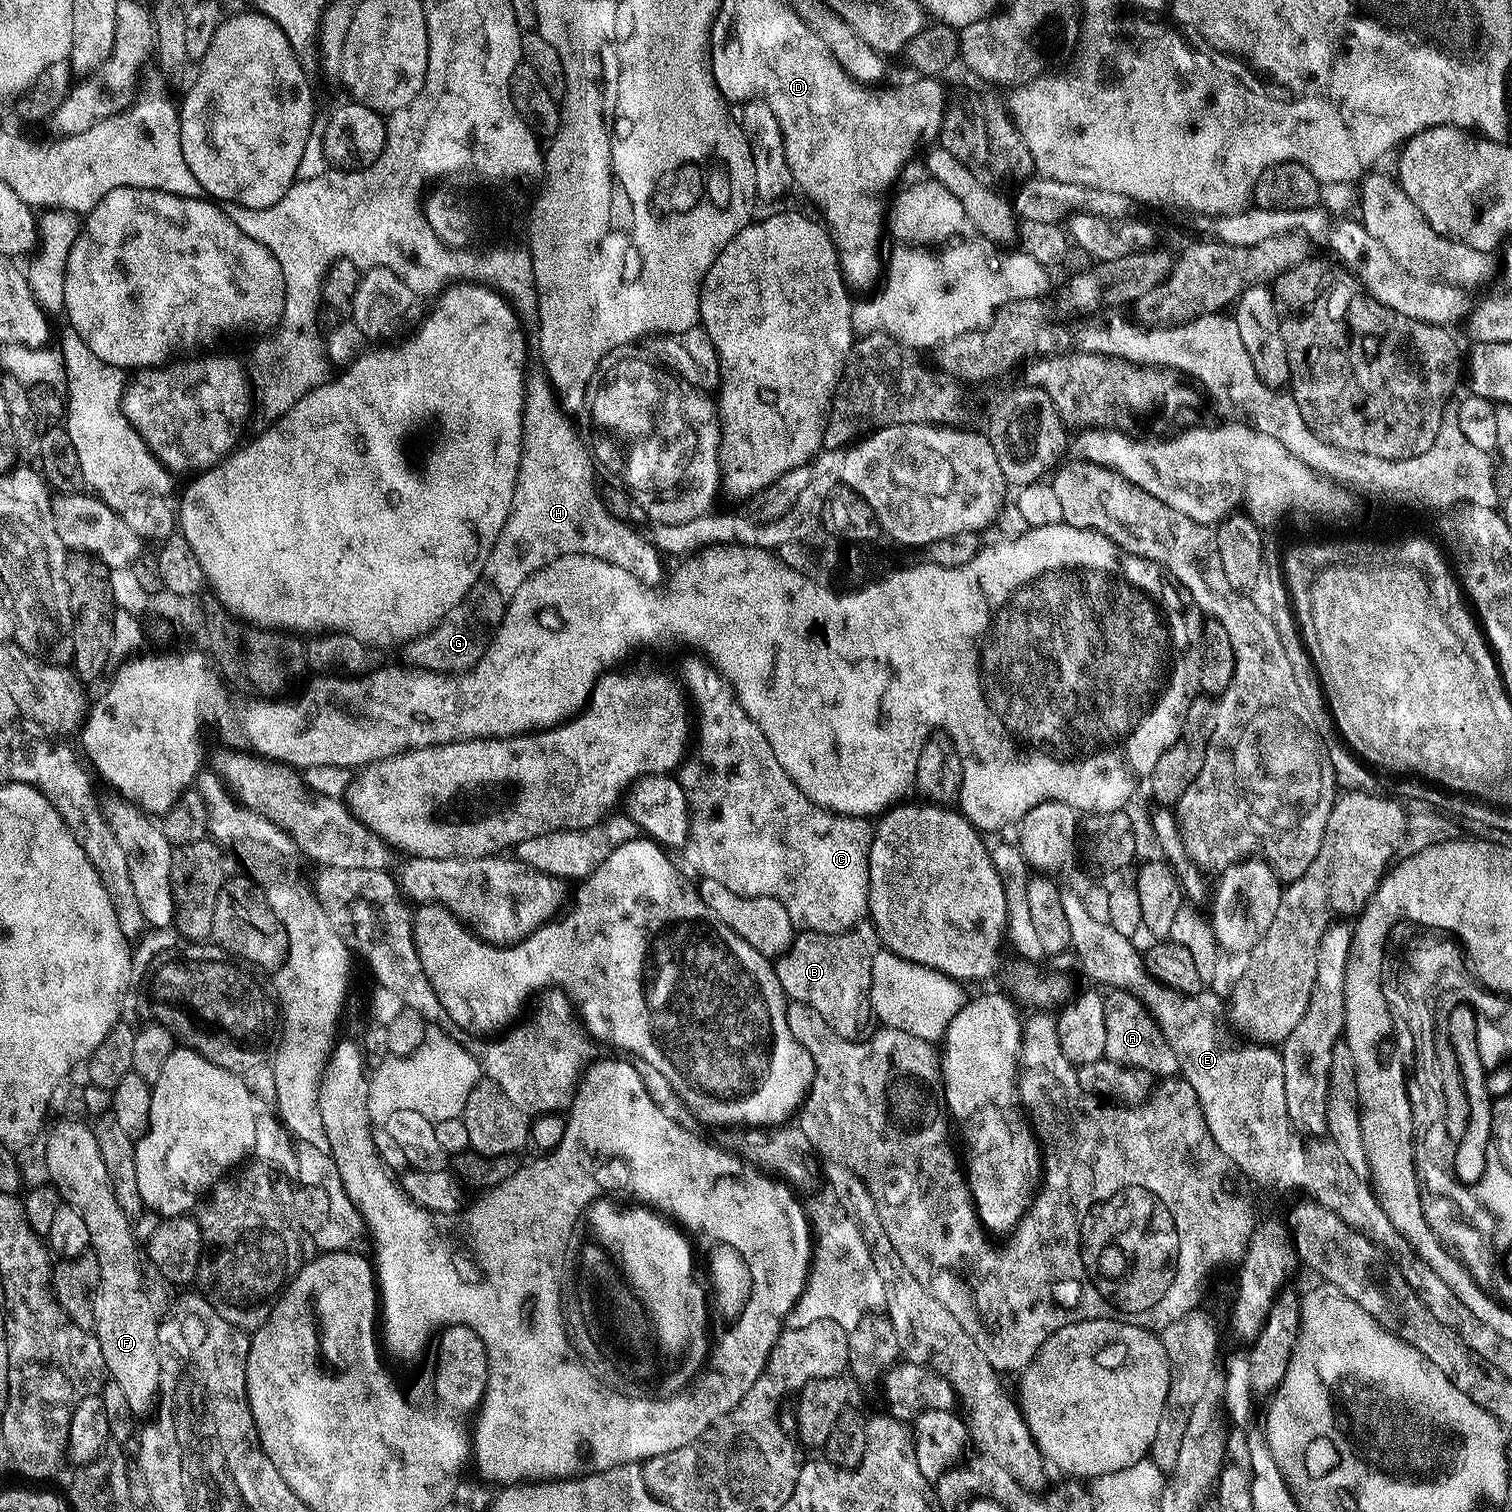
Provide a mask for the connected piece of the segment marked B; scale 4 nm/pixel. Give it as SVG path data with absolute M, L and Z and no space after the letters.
M803 932L793 939L791 946L775 961L776 981L782 986L785 997L797 1004L805 1004L818 1014L842 1038L855 1040L873 1019L870 986L872 985L872 957L863 952L856 944L848 941L847 935L832 935L830 933Z

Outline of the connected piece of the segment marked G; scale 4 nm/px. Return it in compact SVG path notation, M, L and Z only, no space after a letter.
M478 582L446 614L443 620L436 625L432 631L420 637L418 647L420 647L419 667L429 674L441 674L440 672L456 672L455 674L467 674L476 667L482 658L482 654L492 643L492 637L500 629L500 624L504 620L504 609L506 600L494 590L487 582Z

